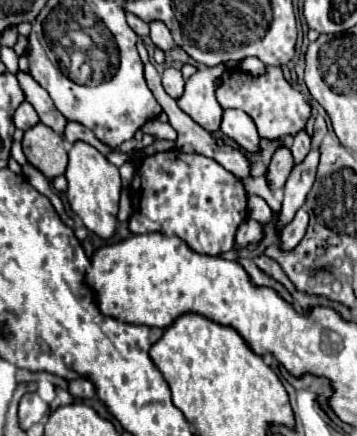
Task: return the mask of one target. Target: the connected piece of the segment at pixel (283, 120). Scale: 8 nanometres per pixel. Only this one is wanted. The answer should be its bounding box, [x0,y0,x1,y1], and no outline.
[215,66,311,140]

